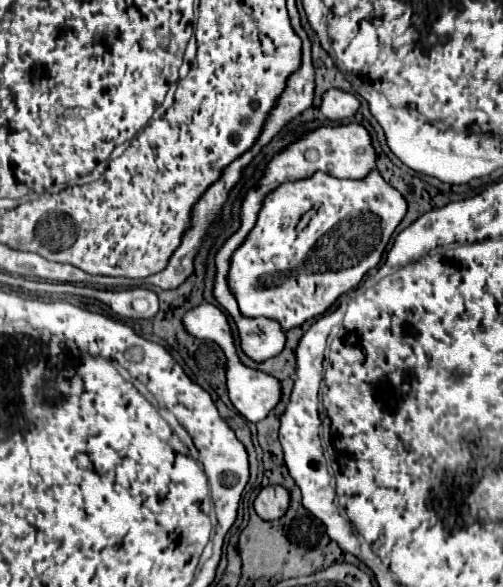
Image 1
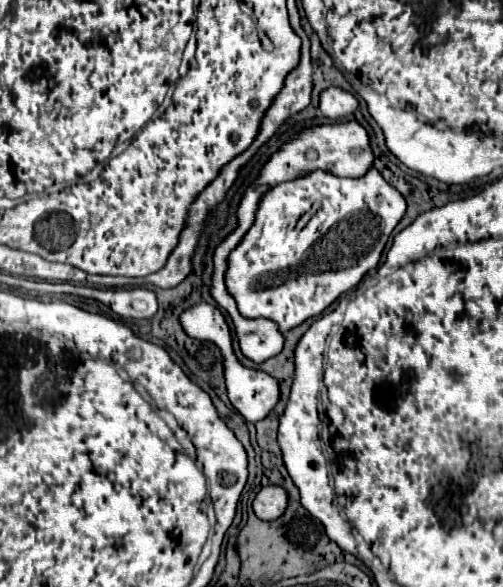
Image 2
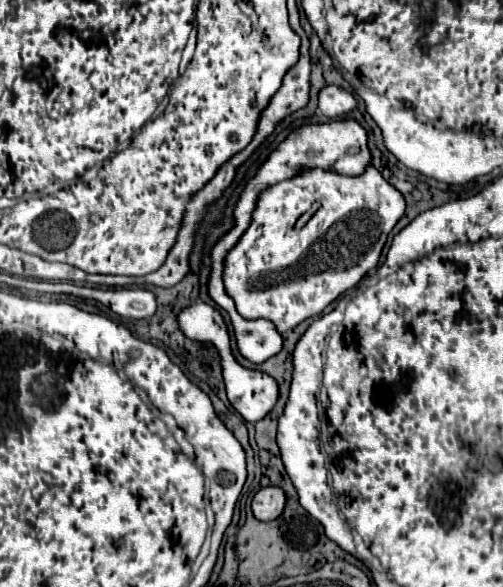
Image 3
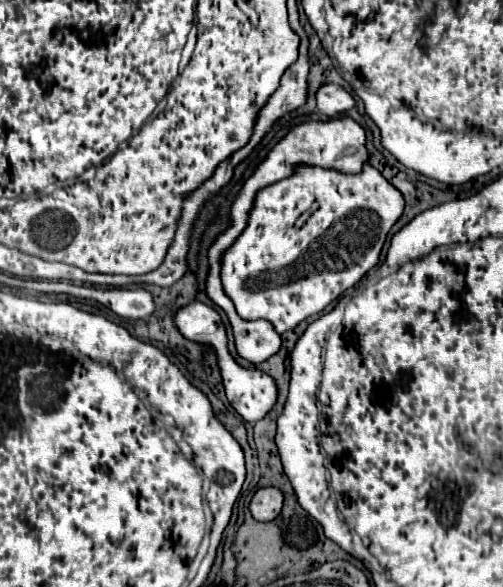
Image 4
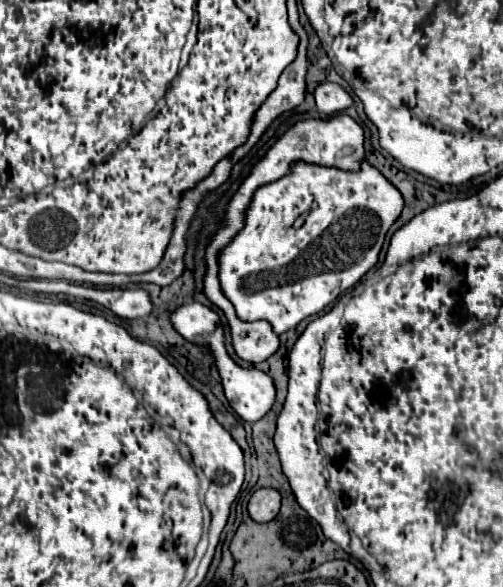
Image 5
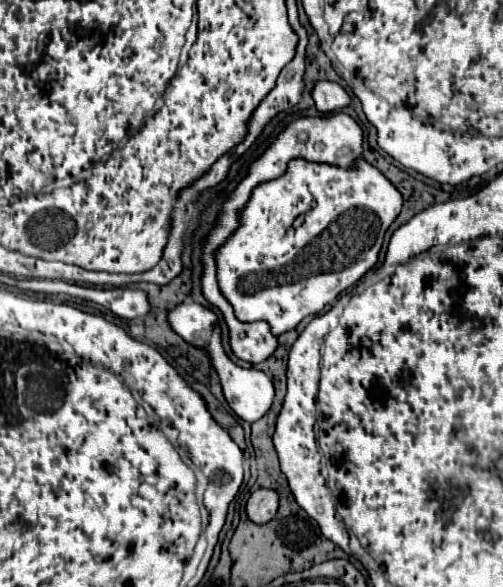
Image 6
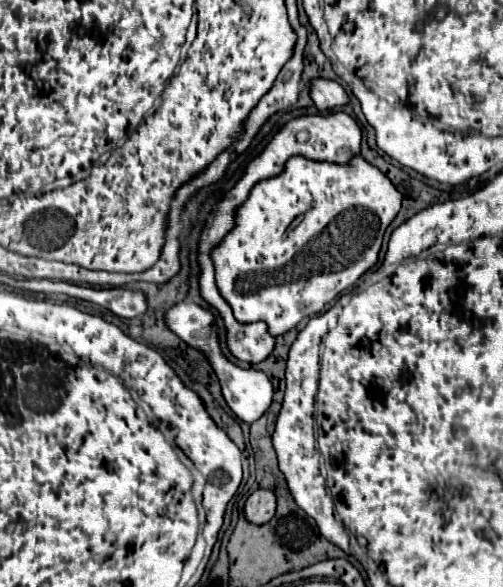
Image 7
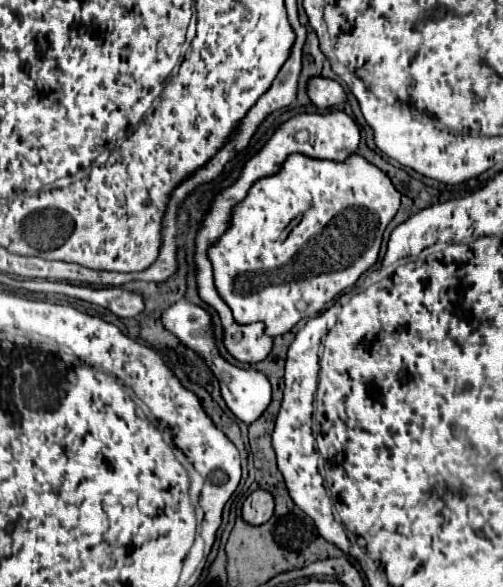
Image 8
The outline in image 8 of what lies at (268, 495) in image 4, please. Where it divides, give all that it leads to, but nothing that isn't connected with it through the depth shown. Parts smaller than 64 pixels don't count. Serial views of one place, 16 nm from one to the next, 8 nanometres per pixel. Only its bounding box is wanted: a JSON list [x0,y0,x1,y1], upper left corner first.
[242,490,274,524]

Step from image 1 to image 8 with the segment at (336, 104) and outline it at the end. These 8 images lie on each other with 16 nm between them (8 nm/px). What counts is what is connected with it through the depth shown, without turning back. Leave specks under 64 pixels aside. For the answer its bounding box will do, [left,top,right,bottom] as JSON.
[308,78,348,112]

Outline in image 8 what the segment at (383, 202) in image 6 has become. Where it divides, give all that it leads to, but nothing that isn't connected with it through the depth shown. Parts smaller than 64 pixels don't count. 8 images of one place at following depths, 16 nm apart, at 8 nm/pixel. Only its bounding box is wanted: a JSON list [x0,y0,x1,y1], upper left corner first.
[208,154,400,336]

